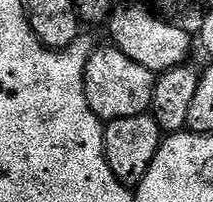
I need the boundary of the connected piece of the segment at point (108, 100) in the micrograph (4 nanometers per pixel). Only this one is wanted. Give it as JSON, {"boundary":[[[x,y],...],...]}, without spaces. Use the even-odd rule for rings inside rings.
{"boundary":[[[96,48],[85,67],[85,99],[89,99],[93,115],[106,123],[117,119],[133,119],[133,115],[148,112],[153,103],[157,74],[149,71],[149,67],[141,67],[141,63],[133,63],[133,59],[129,59],[129,55],[121,50],[106,48]]]}

